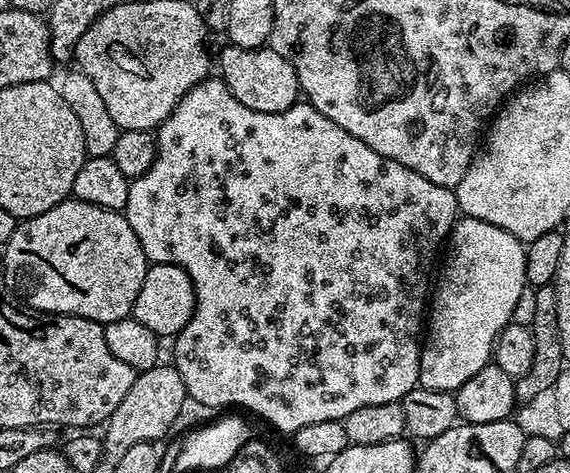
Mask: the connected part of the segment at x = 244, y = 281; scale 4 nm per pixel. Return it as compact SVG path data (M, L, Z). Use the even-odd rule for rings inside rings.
M207 77L202 82L197 83L192 89L184 93L184 97L176 105L172 114L164 120L156 129L156 150L154 160L148 170L139 179L130 180L128 189L128 205L124 212L128 225L132 225L132 233L140 241L144 249L147 260L150 263L171 263L188 273L188 277L194 286L194 315L184 325L182 332L173 340L174 359L172 366L180 373L180 377L186 386L186 394L191 400L203 403L206 407L247 407L250 411L255 411L262 419L267 419L278 431L293 433L301 429L304 425L313 425L315 421L336 421L348 417L348 413L353 413L356 409L364 409L364 405L384 405L385 403L397 403L405 397L413 387L418 386L418 356L420 354L420 336L424 331L424 312L428 307L428 292L432 287L432 271L430 266L434 263L434 254L438 251L438 246L443 246L444 240L449 236L459 214L458 196L451 188L441 187L435 183L430 183L428 177L424 177L415 171L409 171L404 165L400 165L396 160L384 157L376 153L364 141L352 137L336 121L328 121L324 113L320 113L316 108L310 106L305 101L299 101L293 107L284 109L280 113L260 113L256 109L248 109L248 105L240 105L236 97L228 89L228 85L220 77Z

